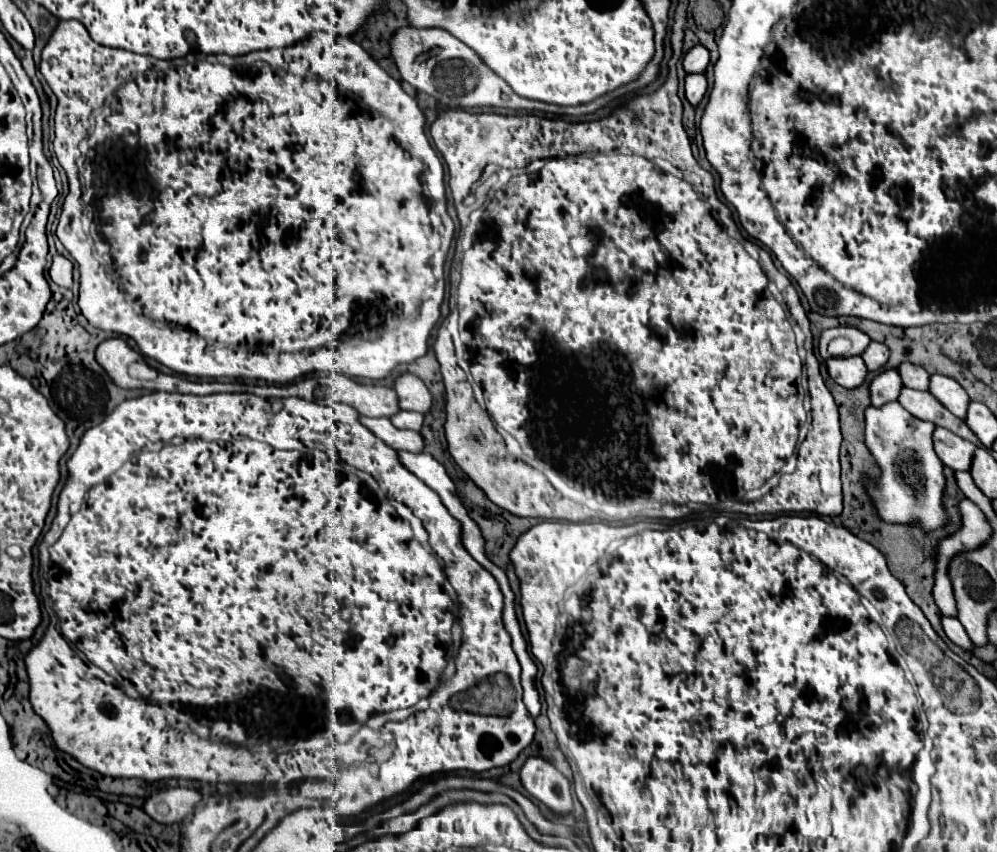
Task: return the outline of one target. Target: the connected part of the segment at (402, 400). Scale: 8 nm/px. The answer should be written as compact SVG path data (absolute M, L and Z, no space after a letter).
M411 373L397 377L395 391L399 395L399 407L403 411L417 411L417 413L423 413L423 415L431 411L433 397L419 377L415 377Z

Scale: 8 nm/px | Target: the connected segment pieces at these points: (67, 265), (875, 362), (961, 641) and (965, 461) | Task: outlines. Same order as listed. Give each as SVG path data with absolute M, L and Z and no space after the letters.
M55 255L53 257L53 263L51 263L51 269L49 269L49 277L53 279L53 283L57 283L59 287L71 287L73 285L73 279L71 279L71 271L73 271L73 265L67 257L63 255Z
M873 341L861 357L863 357L863 361L867 363L867 369L869 369L869 371L877 371L877 369L881 369L881 367L887 363L889 355L891 355L891 351L889 351L889 347L887 347L885 343Z
M943 617L943 629L945 629L945 635L955 645L959 645L961 649L965 649L965 651L973 651L975 649L975 645L967 637L967 631L963 629L963 625L961 625L959 619L955 619L955 617Z
M945 427L935 429L935 451L943 459L943 463L953 471L969 471L975 449L977 445L961 439L959 435L947 431Z

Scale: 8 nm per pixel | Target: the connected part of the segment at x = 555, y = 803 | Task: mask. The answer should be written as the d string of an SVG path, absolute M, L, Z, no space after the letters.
M529 757L521 767L519 775L529 795L545 803L551 811L555 813L573 811L569 779L561 771L557 771L557 767L551 765L547 759Z

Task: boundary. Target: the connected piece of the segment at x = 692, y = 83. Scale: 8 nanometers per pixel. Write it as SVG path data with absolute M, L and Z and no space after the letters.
M689 73L685 77L685 95L687 95L691 105L697 105L703 99L705 91L707 91L707 77L705 77L705 73Z

